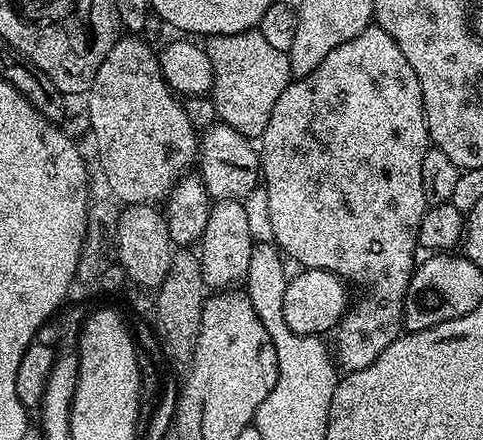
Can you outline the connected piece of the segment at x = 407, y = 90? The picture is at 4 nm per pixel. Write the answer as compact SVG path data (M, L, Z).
M377 25L365 27L356 37L352 37L352 41L344 41L344 45L336 45L336 49L332 49L332 53L328 53L328 57L324 57L324 61L320 61L320 65L316 65L316 69L312 69L312 73L307 75L297 76L293 81L286 86L284 93L280 93L280 101L276 101L275 107L272 109L272 117L268 117L268 129L264 129L262 138L260 140L260 179L264 184L264 191L266 187L266 219L270 222L270 231L273 242L276 244L279 252L287 260L295 259L296 262L302 263L303 268L309 269L315 267L316 269L324 269L331 271L334 275L338 275L341 279L345 279L347 284L358 286L359 295L351 302L346 316L339 321L336 328L336 336L338 335L338 353L336 349L336 359L339 364L346 366L347 372L359 371L368 365L372 365L372 361L376 361L376 357L380 357L380 353L390 350L392 341L396 341L398 336L403 334L404 328L402 325L402 310L404 309L404 297L406 290L410 284L410 278L414 275L414 268L416 266L416 258L414 259L414 251L419 250L418 245L418 226L424 217L428 202L424 193L424 185L421 184L421 162L424 161L427 148L431 146L430 134L426 128L426 114L424 113L424 101L422 100L422 90L420 89L420 81L416 77L416 69L412 69L412 65L408 65L408 57L404 57L404 53L400 53L400 45L396 45L396 41L392 41L392 37L388 37L388 33L384 33L384 29Z

